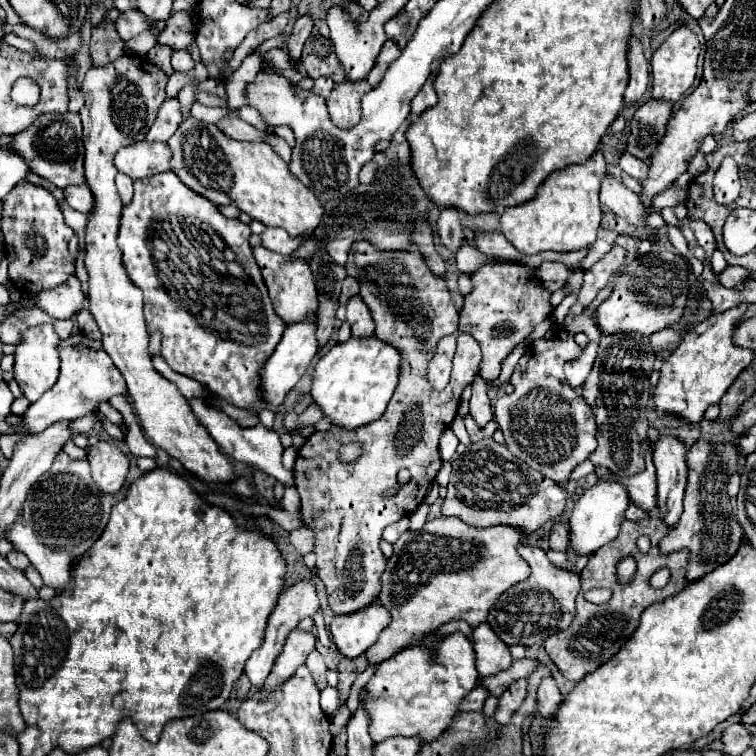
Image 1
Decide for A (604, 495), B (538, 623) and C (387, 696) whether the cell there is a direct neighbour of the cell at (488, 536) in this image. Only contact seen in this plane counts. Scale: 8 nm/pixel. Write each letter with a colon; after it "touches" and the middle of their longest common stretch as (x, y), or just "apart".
A: apart
B: touches (516, 583)
C: touches (396, 653)

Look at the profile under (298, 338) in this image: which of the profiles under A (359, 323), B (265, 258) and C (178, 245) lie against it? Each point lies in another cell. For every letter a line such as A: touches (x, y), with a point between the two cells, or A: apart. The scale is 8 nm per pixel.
A: apart
B: touches (302, 319)
C: touches (268, 357)

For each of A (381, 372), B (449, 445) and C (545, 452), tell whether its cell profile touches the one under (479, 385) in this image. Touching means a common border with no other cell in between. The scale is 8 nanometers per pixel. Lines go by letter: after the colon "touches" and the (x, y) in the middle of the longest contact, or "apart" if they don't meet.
A: apart
B: apart
C: touches (492, 410)

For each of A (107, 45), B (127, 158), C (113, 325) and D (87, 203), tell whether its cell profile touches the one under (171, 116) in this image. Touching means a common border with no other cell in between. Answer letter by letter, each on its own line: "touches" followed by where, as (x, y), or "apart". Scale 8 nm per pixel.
A: apart
B: touches (155, 140)
C: touches (155, 118)
D: apart

